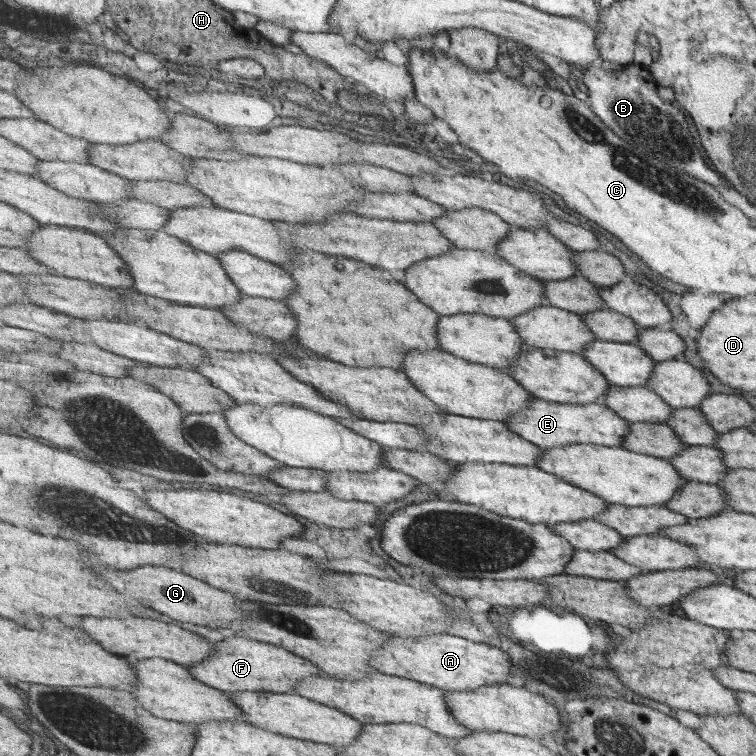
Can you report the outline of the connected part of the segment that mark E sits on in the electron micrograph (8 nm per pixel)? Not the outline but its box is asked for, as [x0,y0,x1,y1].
[504,398,631,449]

